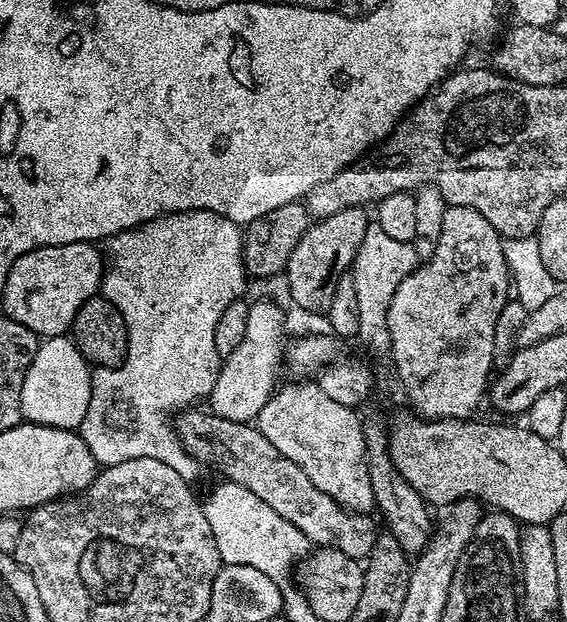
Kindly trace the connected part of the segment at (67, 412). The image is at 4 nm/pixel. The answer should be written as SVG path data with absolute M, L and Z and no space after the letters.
M57 335L38 344L35 357L24 375L20 390L22 418L29 423L76 430L89 407L91 367L72 338Z

